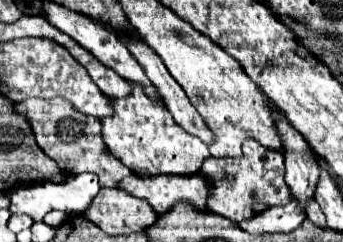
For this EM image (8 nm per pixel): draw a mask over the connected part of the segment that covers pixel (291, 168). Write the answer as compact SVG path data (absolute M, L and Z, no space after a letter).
M272 111L276 115L276 127L280 127L280 141L284 147L284 163L286 163L286 183L292 191L292 197L296 197L304 207L306 201L312 199L314 187L318 183L320 165L316 163L318 155L308 147L308 141L304 135L300 135L292 123L280 115L280 111Z

